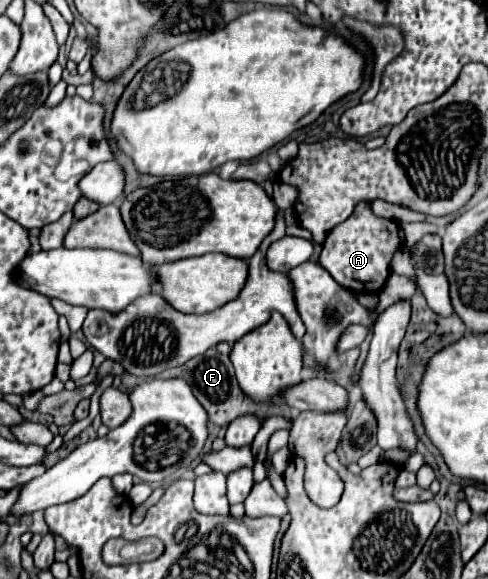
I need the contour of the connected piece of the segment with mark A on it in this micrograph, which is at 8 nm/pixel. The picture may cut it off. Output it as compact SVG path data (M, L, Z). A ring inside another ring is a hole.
M359 202L353 214L329 232L319 256L319 264L335 278L339 286L355 294L377 294L389 278L391 258L401 246L403 240L399 236L397 222L375 216L369 202Z

